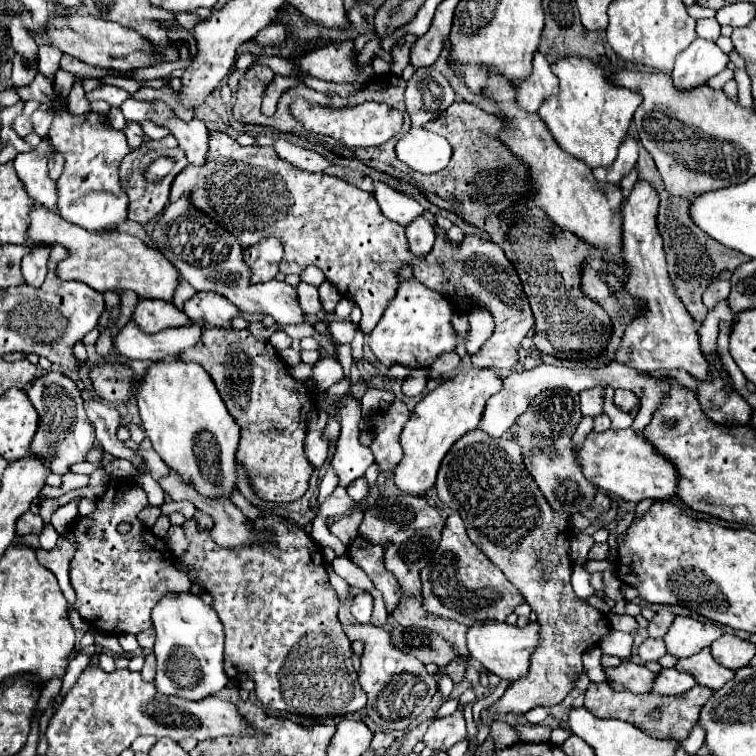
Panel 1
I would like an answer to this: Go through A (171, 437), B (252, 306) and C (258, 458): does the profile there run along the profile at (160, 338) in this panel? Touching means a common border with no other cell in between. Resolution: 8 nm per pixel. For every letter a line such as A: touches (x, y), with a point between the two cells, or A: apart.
A: touches (166, 360)
B: apart
C: touches (193, 345)

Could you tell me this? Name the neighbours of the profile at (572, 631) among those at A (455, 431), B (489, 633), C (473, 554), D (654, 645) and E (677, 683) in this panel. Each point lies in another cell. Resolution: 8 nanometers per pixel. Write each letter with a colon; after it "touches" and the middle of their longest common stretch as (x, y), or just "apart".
A: touches (449, 451)
B: touches (531, 653)
C: touches (488, 556)
D: apart
E: apart

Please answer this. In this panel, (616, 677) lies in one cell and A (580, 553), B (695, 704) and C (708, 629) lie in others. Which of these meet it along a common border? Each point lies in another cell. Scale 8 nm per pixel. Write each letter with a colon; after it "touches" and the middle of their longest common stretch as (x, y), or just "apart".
A: apart
B: touches (624, 691)
C: apart

